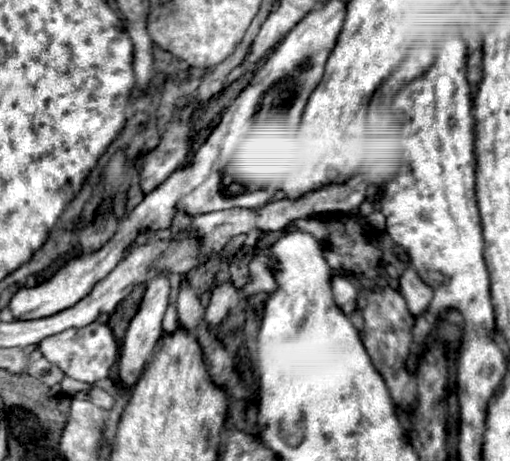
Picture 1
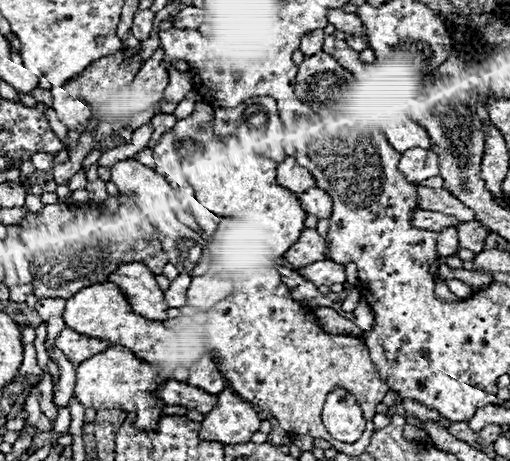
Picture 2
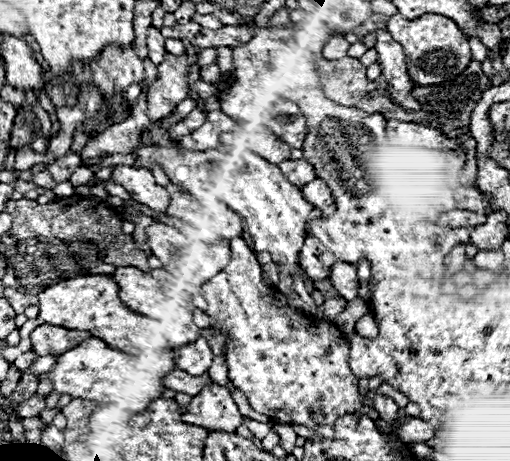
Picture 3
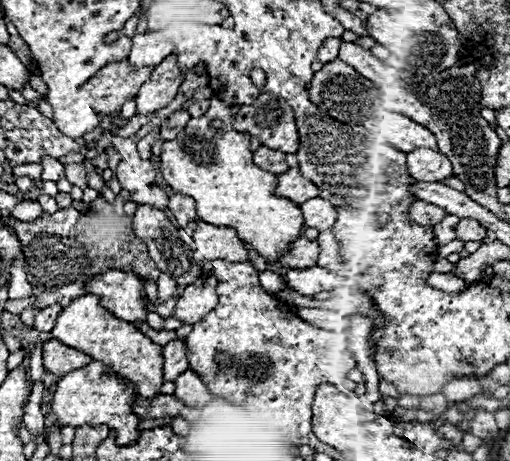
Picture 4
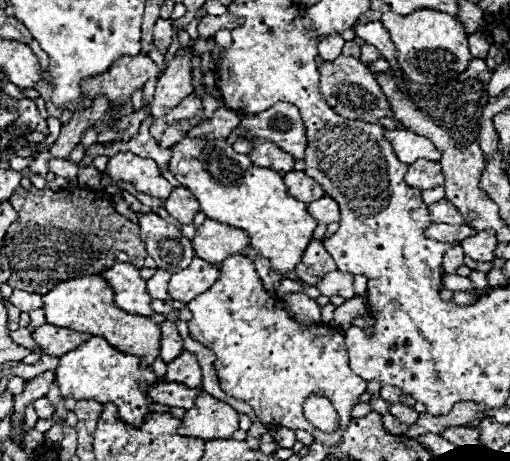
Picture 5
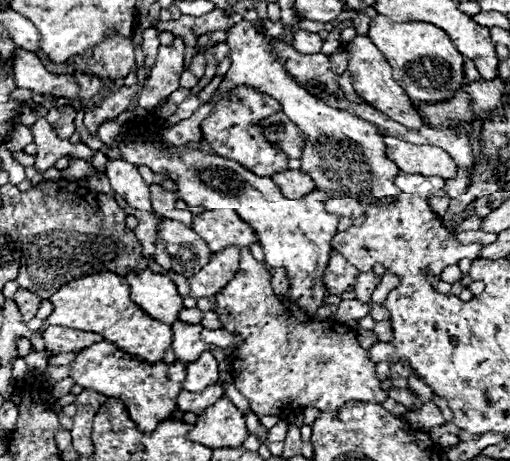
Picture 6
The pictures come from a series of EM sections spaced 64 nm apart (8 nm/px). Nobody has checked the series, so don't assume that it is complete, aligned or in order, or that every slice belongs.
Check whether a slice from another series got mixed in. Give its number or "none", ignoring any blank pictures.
1

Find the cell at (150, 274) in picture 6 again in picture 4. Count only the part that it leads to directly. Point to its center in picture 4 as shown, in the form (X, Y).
(122, 294)

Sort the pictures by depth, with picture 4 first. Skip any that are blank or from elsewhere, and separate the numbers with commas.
4, 2, 5, 3, 6

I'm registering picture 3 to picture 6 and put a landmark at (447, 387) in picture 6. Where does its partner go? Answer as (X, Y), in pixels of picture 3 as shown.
(423, 386)

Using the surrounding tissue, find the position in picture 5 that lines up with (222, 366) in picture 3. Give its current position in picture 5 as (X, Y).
(216, 378)

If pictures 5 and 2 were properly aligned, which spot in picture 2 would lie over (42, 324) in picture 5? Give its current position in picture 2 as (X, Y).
(63, 331)

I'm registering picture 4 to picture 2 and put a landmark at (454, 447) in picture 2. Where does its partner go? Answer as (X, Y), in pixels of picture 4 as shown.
(427, 424)

